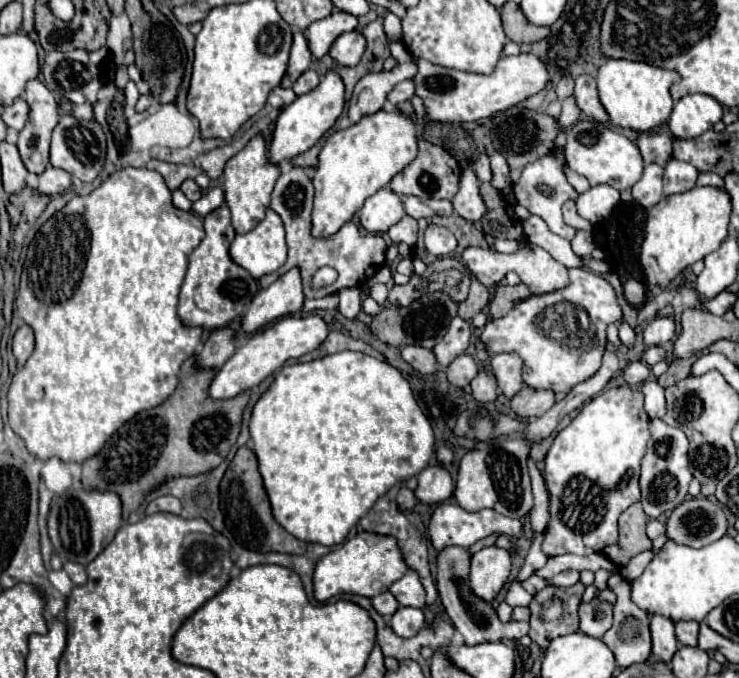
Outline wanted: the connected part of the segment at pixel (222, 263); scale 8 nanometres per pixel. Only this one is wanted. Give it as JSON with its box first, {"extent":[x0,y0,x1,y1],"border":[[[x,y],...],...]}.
{"extent":[178,205,258,331],"border":[[[226,205],[204,217],[204,229],[206,235],[202,243],[190,253],[186,279],[180,289],[178,317],[186,327],[202,327],[206,331],[214,331],[228,327],[230,321],[246,311],[248,303],[258,293],[258,281],[252,279],[250,273],[236,265],[228,255],[228,247],[236,233],[230,225],[230,211]]]}

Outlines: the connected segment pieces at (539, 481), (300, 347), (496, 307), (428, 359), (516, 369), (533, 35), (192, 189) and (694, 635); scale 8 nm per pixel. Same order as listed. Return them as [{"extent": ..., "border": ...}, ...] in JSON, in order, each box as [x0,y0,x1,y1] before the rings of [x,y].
[{"extent":[528,459,550,535],"border":[[[528,459],[528,473],[532,477],[532,493],[534,493],[534,509],[530,511],[530,527],[532,527],[534,535],[540,535],[540,533],[544,533],[544,529],[548,525],[548,519],[550,519],[548,491],[546,491],[542,473],[532,459]]]},{"extent":[210,315,328,399],"border":[[[304,315],[304,317],[284,317],[276,321],[272,327],[266,327],[262,333],[252,335],[242,347],[234,351],[230,361],[216,373],[210,385],[210,397],[214,399],[230,399],[238,393],[256,387],[266,377],[270,377],[276,369],[280,369],[288,359],[298,359],[310,351],[314,351],[328,335],[328,327],[318,315]]]},{"extent":[488,283,530,319],"border":[[[498,283],[494,295],[492,295],[490,303],[488,303],[488,309],[490,309],[488,315],[490,315],[490,319],[504,317],[512,309],[514,301],[524,299],[528,295],[530,295],[530,289],[524,283],[518,283],[514,287],[512,285],[506,285],[506,283]]]},{"extent":[400,345,436,375],"border":[[[406,345],[400,349],[400,355],[402,359],[412,365],[420,375],[430,375],[436,371],[436,359],[434,359],[434,353],[430,349],[424,349],[424,347],[418,347],[418,345]]]},{"extent":[490,353,522,399],"border":[[[498,353],[490,359],[492,373],[498,381],[500,391],[510,399],[522,389],[522,361],[516,353]]]},{"extent":[500,3,550,45],"border":[[[504,3],[504,7],[500,9],[500,17],[502,17],[506,37],[518,45],[536,43],[550,33],[548,27],[536,27],[528,23],[528,19],[522,15],[516,3]]]},{"extent":[180,179,202,201],"border":[[[194,179],[184,181],[184,183],[180,185],[180,191],[182,191],[190,201],[198,201],[198,199],[202,197],[202,191],[200,191],[200,187],[194,183]]]},{"extent":[676,621,698,647],"border":[[[678,621],[676,623],[676,639],[682,645],[696,647],[698,645],[698,623],[696,621]]]}]

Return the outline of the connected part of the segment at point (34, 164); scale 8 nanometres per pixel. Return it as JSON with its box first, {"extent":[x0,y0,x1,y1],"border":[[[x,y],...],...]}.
{"extent":[18,79,58,173],"border":[[[40,79],[26,83],[24,101],[30,105],[30,117],[18,133],[18,151],[30,173],[42,173],[48,165],[50,135],[58,123],[58,103]]]}

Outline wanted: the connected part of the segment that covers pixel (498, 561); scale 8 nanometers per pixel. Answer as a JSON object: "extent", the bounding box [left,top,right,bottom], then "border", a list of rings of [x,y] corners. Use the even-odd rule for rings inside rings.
{"extent":[470,547,510,601],"border":[[[486,547],[472,557],[470,563],[470,591],[484,599],[494,601],[510,575],[510,553],[498,547]]]}

